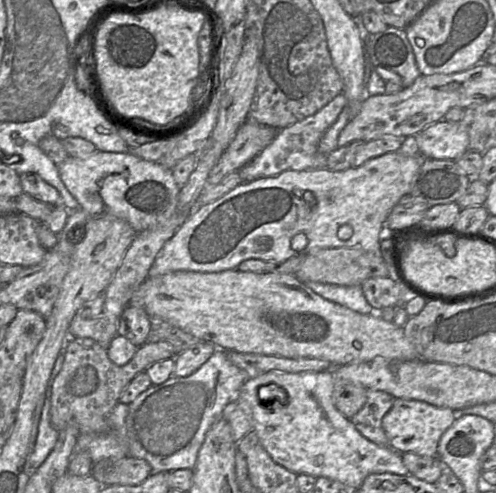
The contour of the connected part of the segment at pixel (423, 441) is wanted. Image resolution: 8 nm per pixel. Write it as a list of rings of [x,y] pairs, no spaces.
[[[396,399],[382,419],[382,428],[389,447],[403,454],[412,452],[419,456],[438,457],[438,444],[442,435],[455,422],[457,413],[447,407],[438,407],[424,401]]]

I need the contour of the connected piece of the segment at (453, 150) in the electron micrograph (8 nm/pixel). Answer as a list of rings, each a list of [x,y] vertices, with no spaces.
[[[442,119],[416,135],[419,153],[424,158],[456,160],[469,150],[469,136],[455,122]]]

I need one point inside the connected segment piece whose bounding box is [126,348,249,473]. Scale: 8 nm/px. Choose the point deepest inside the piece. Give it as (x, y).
(166, 425)

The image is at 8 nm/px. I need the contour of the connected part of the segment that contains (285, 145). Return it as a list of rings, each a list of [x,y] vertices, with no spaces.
[[[341,93],[315,114],[280,129],[273,141],[263,151],[238,170],[242,182],[276,176],[288,170],[302,171],[326,168],[328,155],[321,154],[318,151],[318,146],[325,132],[335,123],[346,105],[347,99]]]

